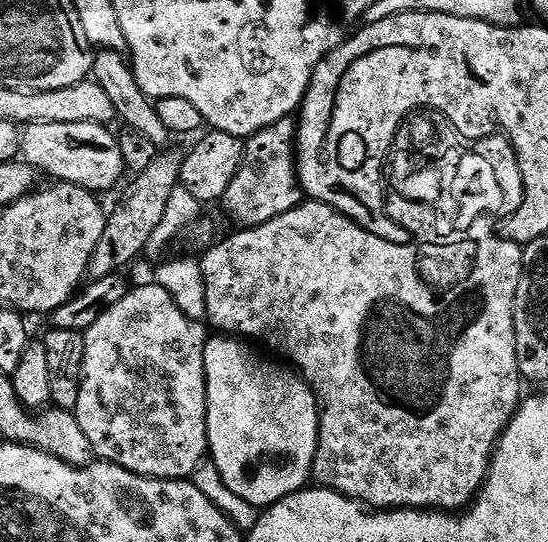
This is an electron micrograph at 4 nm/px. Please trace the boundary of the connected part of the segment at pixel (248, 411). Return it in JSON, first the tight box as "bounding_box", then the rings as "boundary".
{"bounding_box":[205,334,321,510],"boundary":[[[217,334],[214,337],[205,346],[209,456],[223,482],[227,482],[227,486],[234,494],[239,494],[243,502],[253,504],[258,510],[271,508],[275,502],[287,498],[293,492],[302,491],[310,483],[321,421],[317,396],[308,382],[292,367],[276,359],[264,360],[253,349],[256,347],[250,346],[244,339],[228,334]]]}

